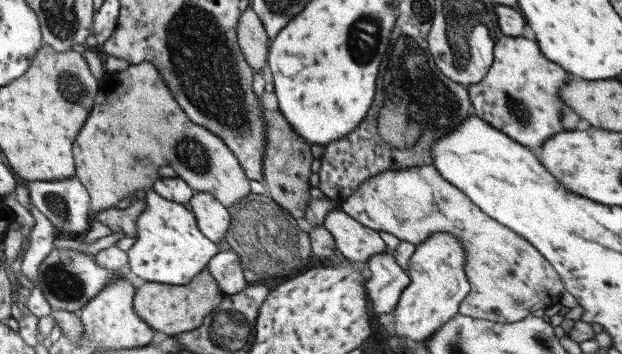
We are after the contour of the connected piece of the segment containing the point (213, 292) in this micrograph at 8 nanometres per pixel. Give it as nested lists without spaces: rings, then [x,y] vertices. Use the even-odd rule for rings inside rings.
[[[204,269],[188,285],[182,287],[154,285],[154,283],[140,285],[134,293],[132,309],[140,317],[140,321],[144,321],[152,331],[162,331],[168,337],[174,337],[180,333],[196,331],[200,325],[206,325],[210,313],[222,303],[222,299],[224,299],[222,289],[216,285],[214,277]]]

